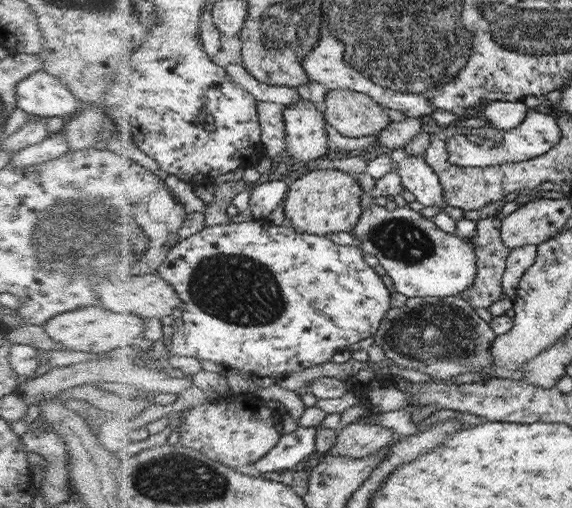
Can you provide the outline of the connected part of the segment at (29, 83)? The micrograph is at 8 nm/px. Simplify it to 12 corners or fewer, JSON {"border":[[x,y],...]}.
{"border":[[22,78],[16,108],[39,118],[71,118],[80,107],[61,79]]}

